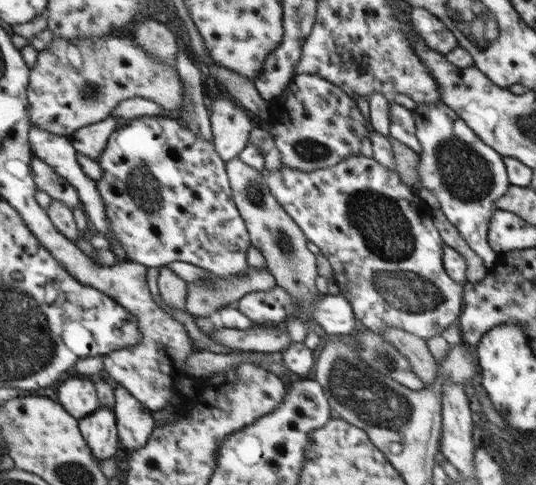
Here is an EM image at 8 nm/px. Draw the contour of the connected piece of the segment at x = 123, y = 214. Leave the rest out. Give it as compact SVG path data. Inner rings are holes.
M159 114L130 119L107 140L106 150L97 162L103 169L98 191L106 203L110 230L123 243L127 260L158 269L175 261L188 262L221 278L243 275L248 270L253 242L245 218L235 208L225 162L217 156L211 142L190 132L177 116Z

